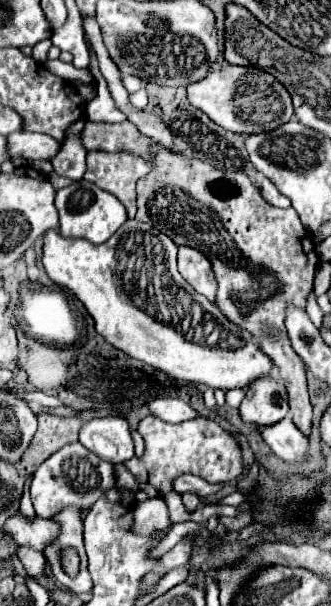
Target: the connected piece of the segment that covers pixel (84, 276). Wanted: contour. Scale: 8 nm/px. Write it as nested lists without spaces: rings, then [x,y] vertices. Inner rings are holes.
[[[129,219],[107,243],[103,245],[93,245],[89,243],[87,239],[67,239],[67,237],[61,237],[61,233],[57,229],[51,229],[45,233],[45,243],[43,243],[43,267],[49,275],[49,279],[69,291],[75,293],[75,297],[85,305],[85,309],[91,313],[91,317],[95,319],[95,329],[97,333],[107,341],[111,343],[113,347],[117,347],[119,351],[127,353],[129,357],[135,357],[163,373],[167,373],[169,377],[173,379],[185,379],[185,381],[191,381],[191,383],[203,383],[207,387],[213,387],[213,389],[223,389],[223,391],[229,391],[229,389],[247,389],[247,383],[251,383],[251,379],[257,379],[259,375],[265,375],[271,371],[271,359],[255,345],[255,341],[251,339],[251,333],[233,325],[207,297],[199,295],[177,271],[177,245],[163,233],[155,231],[151,225],[145,225],[145,223],[139,223],[135,219]]]

